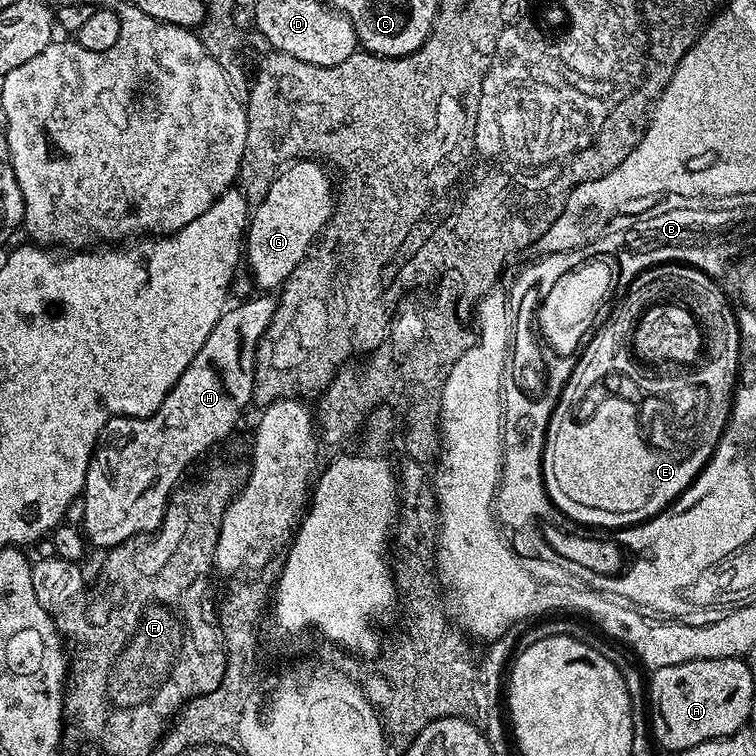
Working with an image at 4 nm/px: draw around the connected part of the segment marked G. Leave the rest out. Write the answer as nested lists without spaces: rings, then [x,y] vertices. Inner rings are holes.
[[[311,158],[289,163],[272,181],[268,193],[251,209],[246,229],[246,268],[248,264],[253,282],[260,287],[257,289],[276,290],[283,286],[305,256],[309,255],[310,249],[332,219],[334,180],[324,173],[324,166]]]

